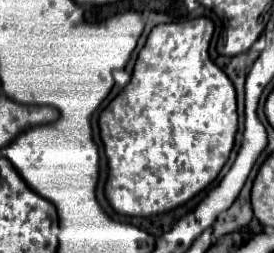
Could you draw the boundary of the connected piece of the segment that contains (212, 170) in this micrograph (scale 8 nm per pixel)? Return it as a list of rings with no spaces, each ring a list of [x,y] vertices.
[[[208,17],[156,25],[138,55],[130,83],[120,93],[122,97],[118,95],[100,113],[100,137],[110,167],[106,197],[116,213],[150,217],[172,211],[206,189],[226,165],[238,131],[238,107],[232,81],[208,55],[212,35],[214,23]]]

